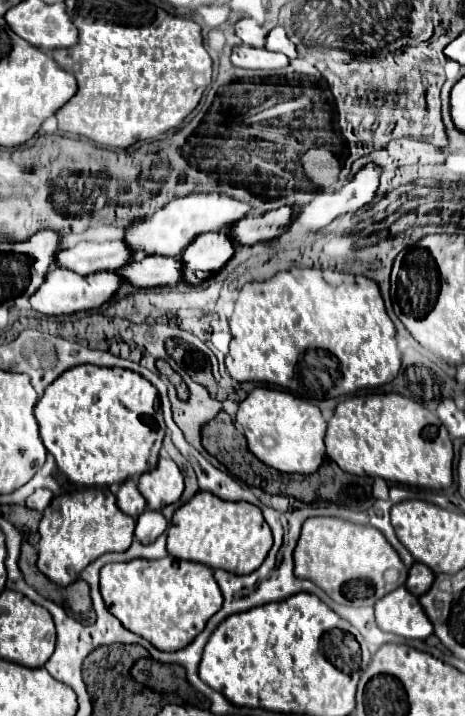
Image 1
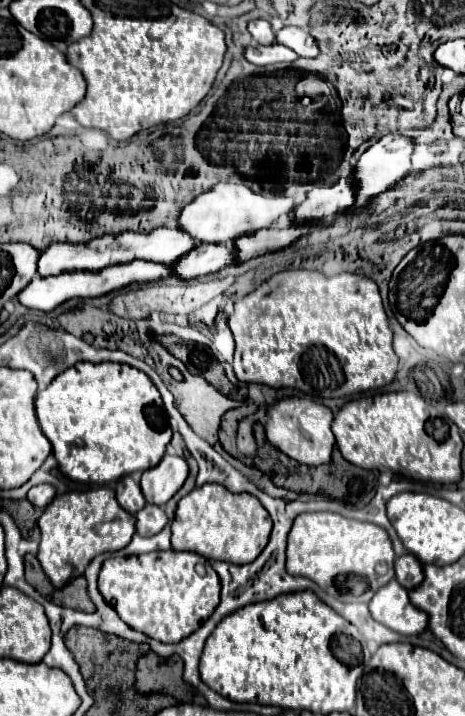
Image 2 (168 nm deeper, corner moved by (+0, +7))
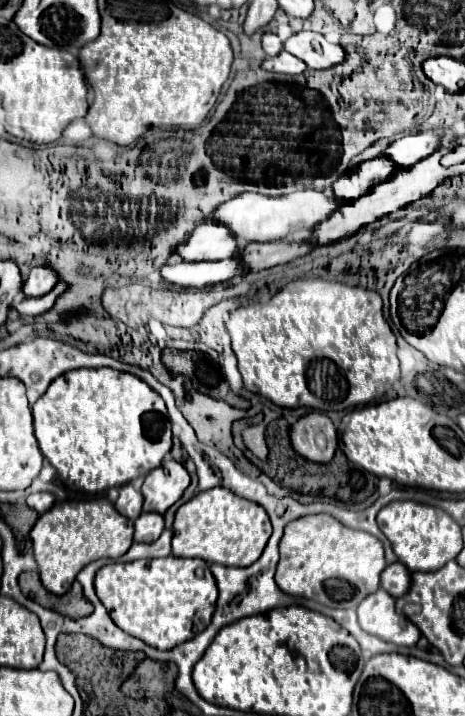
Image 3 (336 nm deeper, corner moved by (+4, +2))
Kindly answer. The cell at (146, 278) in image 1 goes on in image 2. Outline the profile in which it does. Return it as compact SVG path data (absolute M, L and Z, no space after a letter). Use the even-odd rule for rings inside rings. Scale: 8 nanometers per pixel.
M199 244L195 250L191 250L191 254L183 256L181 260L177 260L173 264L175 276L177 278L197 278L203 274L213 274L219 272L227 266L235 266L235 248L233 244Z

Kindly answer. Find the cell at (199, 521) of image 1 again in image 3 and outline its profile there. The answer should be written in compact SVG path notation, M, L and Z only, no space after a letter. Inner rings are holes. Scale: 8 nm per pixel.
M213 487L193 495L193 499L177 509L171 545L177 557L197 557L207 563L245 567L261 557L269 537L271 523L261 505L245 501L225 487Z

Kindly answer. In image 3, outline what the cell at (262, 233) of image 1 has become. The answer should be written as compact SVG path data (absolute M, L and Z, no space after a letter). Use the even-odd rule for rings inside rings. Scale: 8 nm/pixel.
M377 157L377 159L365 161L357 167L351 167L343 177L339 177L333 183L335 199L339 199L343 203L359 199L361 195L369 193L377 183L387 181L395 171L397 171L395 163L391 163L389 159L383 159L383 157Z

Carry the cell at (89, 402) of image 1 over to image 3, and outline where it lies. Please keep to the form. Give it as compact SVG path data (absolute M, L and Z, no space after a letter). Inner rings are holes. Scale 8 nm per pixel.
M75 369L57 377L31 407L41 453L71 491L103 493L159 467L171 449L165 403L147 383L115 369Z

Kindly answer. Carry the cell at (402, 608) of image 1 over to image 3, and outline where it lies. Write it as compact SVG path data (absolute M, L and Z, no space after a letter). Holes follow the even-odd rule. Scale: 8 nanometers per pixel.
M383 589L363 599L357 607L357 617L363 631L395 645L411 647L421 637L419 629L405 615L397 613L395 599Z

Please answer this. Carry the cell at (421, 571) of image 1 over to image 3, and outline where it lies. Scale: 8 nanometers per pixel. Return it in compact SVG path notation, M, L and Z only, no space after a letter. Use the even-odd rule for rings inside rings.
M399 561L393 565L387 565L385 571L381 573L381 587L389 591L389 595L393 597L403 597L409 591L409 583L411 583L411 573Z

